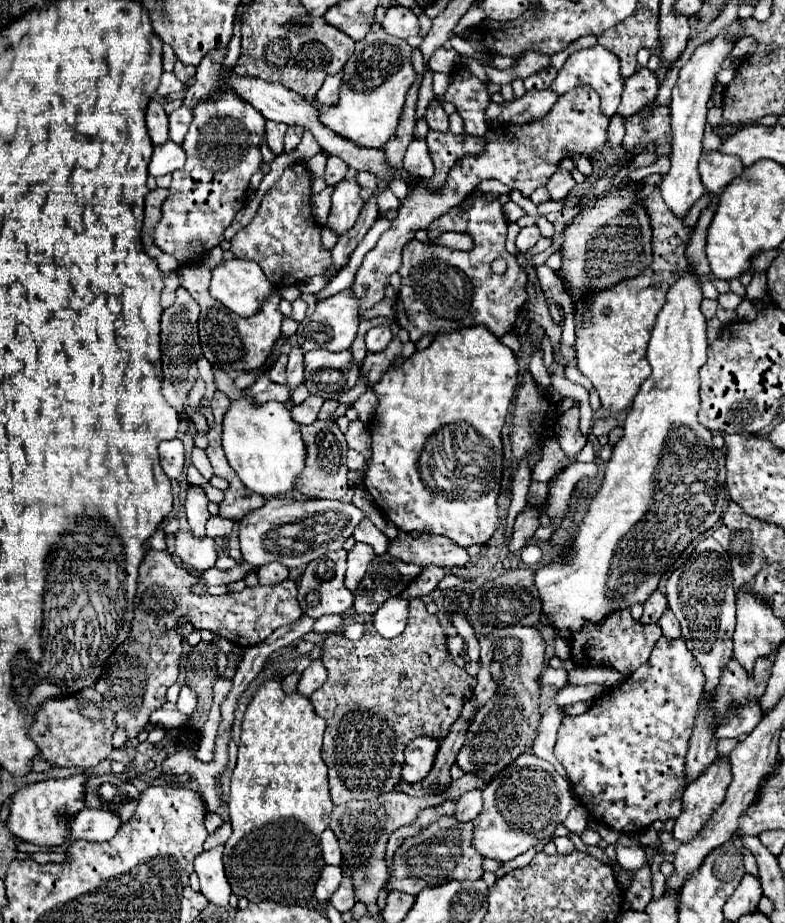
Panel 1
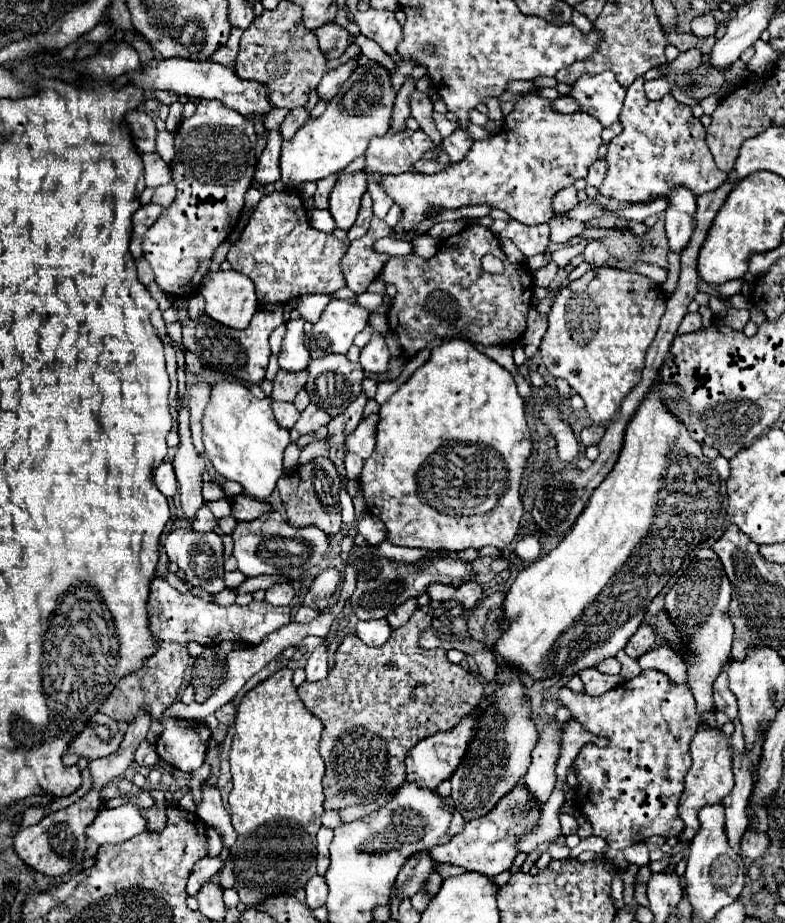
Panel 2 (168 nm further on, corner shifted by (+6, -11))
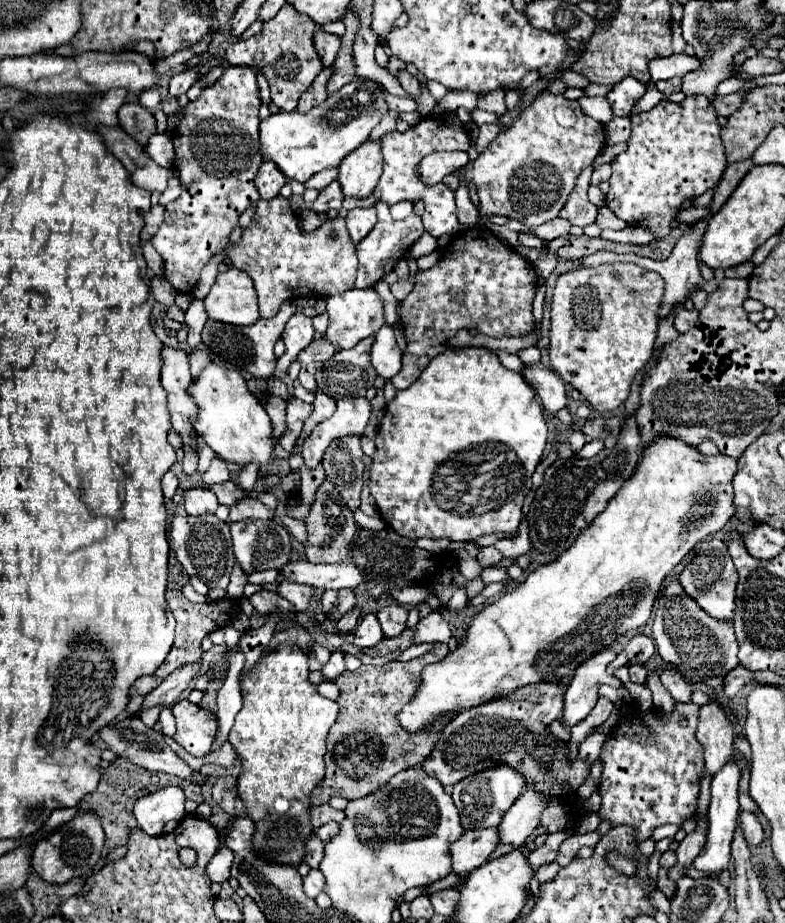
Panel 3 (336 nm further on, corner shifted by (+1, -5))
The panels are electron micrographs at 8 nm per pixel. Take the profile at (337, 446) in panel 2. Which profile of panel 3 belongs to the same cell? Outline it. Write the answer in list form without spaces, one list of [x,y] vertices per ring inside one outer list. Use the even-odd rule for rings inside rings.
[[[346,436],[334,440],[322,458],[326,476],[336,484],[342,500],[350,510],[356,510],[360,504],[362,490],[362,448],[360,436]]]

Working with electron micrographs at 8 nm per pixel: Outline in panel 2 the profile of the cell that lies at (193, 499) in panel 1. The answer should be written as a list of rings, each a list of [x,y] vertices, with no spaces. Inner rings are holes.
[[[177,396],[177,432],[179,432],[179,446],[173,456],[173,468],[179,482],[179,494],[181,494],[181,506],[191,522],[197,506],[203,504],[201,500],[201,482],[205,472],[205,456],[195,450],[191,430],[189,430],[189,406],[183,402],[181,396]]]

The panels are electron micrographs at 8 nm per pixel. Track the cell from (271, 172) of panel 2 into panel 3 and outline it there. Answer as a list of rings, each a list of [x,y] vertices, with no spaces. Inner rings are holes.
[[[262,162],[254,178],[254,186],[258,188],[260,196],[274,198],[284,184],[286,184],[286,178],[282,178],[282,172],[278,170],[278,166],[274,166],[274,162]]]

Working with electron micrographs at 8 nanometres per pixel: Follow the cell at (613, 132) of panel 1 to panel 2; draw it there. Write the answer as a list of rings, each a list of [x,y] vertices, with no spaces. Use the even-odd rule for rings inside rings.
[[[597,160],[597,162],[589,168],[589,176],[587,176],[585,180],[587,180],[587,184],[589,184],[589,186],[599,188],[603,178],[605,178],[605,160]]]

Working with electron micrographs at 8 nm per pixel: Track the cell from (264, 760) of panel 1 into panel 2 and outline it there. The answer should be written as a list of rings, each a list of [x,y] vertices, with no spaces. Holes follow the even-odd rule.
[[[281,668],[267,680],[259,682],[243,696],[239,704],[235,736],[229,752],[233,774],[229,806],[239,838],[225,860],[225,866],[219,874],[219,884],[223,884],[223,888],[235,888],[241,902],[247,906],[259,904],[265,896],[295,894],[309,882],[311,876],[315,876],[315,834],[321,828],[321,778],[325,772],[325,764],[319,756],[321,730],[323,722],[301,702],[297,688],[293,686],[293,670],[289,668]]]

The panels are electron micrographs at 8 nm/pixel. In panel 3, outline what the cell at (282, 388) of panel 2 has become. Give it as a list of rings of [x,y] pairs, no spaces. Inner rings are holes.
[[[320,336],[318,340],[314,340],[308,348],[304,348],[298,354],[298,362],[300,362],[300,384],[304,388],[308,388],[310,392],[316,390],[316,380],[314,380],[314,372],[336,352],[338,348],[334,348],[332,344],[326,342],[324,336]]]

